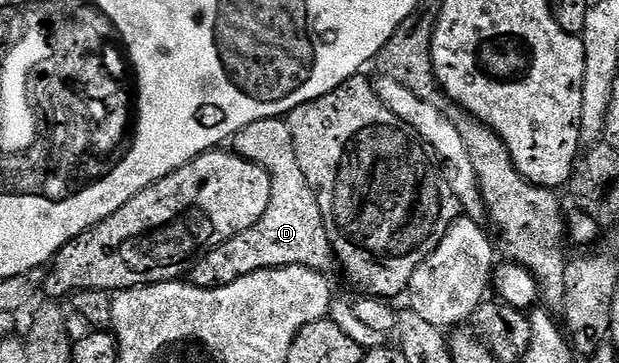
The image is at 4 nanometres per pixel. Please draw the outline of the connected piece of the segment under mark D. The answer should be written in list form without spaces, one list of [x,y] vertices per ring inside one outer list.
[[[285,118],[261,119],[252,121],[252,125],[244,125],[244,129],[237,131],[233,137],[232,150],[267,171],[272,181],[272,197],[260,221],[195,262],[192,268],[193,286],[223,287],[232,281],[240,281],[240,277],[273,267],[310,267],[323,273],[335,270],[334,246],[330,243],[330,235],[320,213],[318,197],[308,185],[304,173],[300,173],[296,145],[292,145],[292,129]]]

